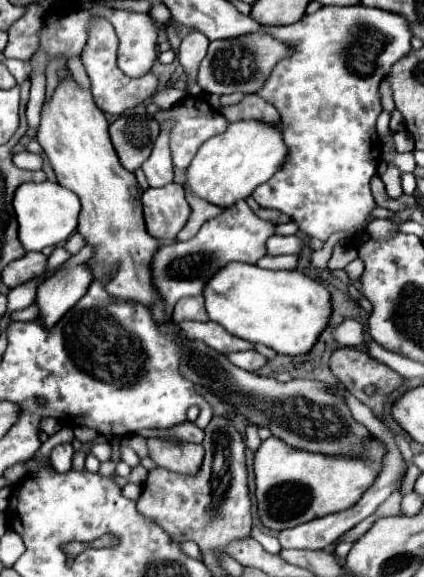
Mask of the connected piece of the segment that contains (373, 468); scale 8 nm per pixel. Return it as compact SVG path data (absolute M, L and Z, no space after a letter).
M270 436L254 454L254 494L262 526L272 532L280 532L354 506L354 502L358 502L370 482L374 482L374 478L378 476L382 456L382 444L378 444L378 440L374 438L370 440L368 454L364 458L332 458L296 450L292 446L286 446L286 442Z

